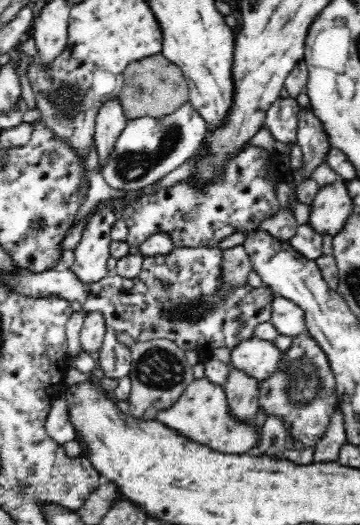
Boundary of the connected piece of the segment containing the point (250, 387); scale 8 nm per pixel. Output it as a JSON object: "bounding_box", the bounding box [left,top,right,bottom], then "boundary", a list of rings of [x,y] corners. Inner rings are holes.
{"bounding_box":[223,369,259,426],"boundary":[[[230,369],[229,377],[223,385],[227,397],[227,412],[235,424],[251,426],[259,413],[259,392],[257,381],[242,371]]]}

